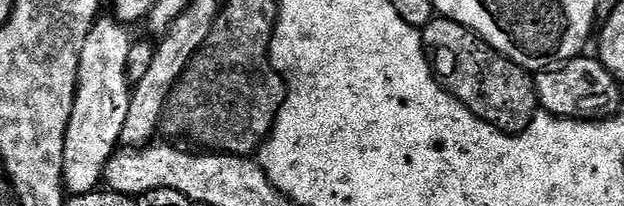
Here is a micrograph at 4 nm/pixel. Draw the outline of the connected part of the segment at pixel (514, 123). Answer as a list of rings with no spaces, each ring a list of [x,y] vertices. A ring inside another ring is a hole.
[[[433,17],[422,28],[424,54],[441,87],[483,123],[505,133],[523,128],[537,114],[533,76],[493,51],[479,35],[452,19]]]

